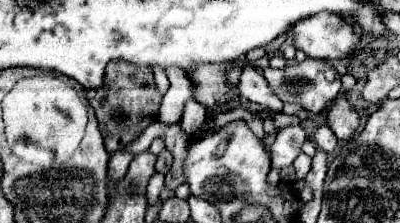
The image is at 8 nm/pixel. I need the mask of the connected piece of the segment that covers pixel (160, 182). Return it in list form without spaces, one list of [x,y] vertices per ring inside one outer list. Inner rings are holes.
[[[156,172],[151,179],[146,188],[146,197],[147,197],[147,207],[153,206],[157,199],[159,199],[160,192],[164,186],[165,175]]]

